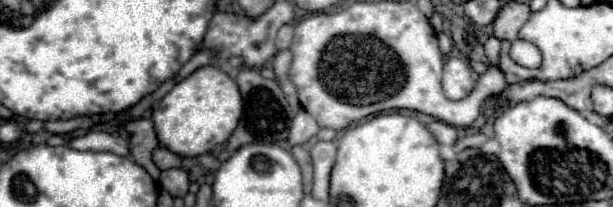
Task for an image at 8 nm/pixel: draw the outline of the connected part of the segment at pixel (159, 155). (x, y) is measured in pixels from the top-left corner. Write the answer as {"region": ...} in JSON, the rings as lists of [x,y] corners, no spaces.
{"region":[[[164,147],[154,149],[152,159],[154,159],[154,163],[158,165],[158,169],[162,169],[162,171],[164,171],[164,169],[172,169],[172,167],[182,167],[182,157],[176,155],[176,153],[170,153],[170,151],[164,149]]]}

